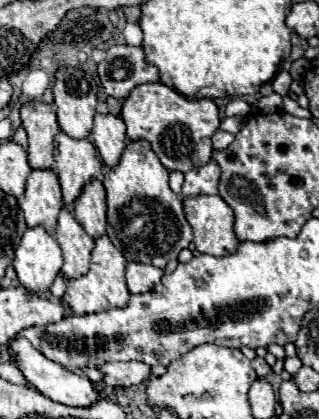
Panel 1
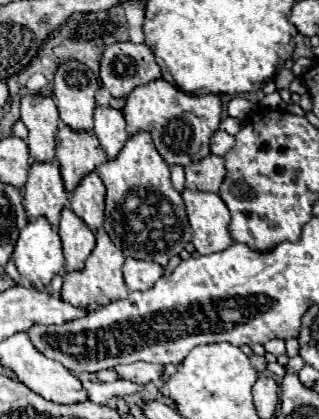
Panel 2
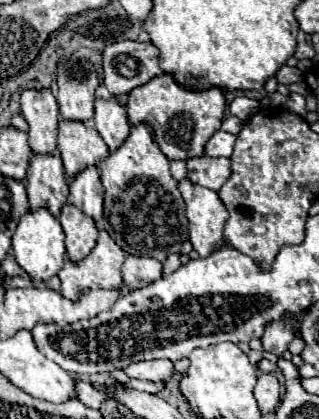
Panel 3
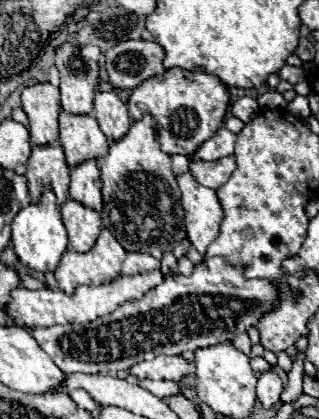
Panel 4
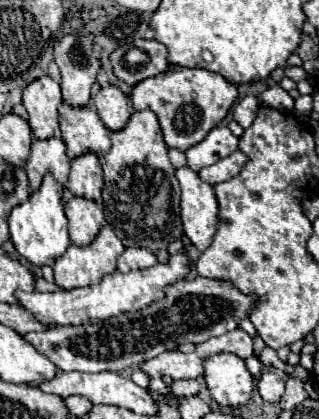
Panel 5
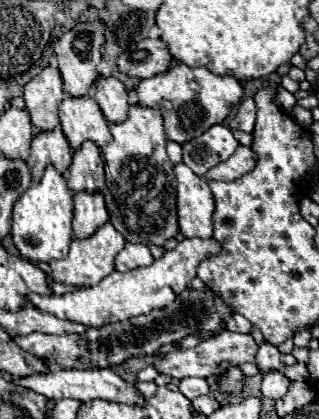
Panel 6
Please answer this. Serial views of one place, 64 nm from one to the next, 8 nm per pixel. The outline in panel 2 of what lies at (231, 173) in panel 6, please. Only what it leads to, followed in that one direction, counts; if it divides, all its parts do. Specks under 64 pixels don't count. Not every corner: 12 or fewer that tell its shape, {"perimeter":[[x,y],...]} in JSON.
{"perimeter":[[206,156],[186,168],[190,190],[218,192],[224,158]]}

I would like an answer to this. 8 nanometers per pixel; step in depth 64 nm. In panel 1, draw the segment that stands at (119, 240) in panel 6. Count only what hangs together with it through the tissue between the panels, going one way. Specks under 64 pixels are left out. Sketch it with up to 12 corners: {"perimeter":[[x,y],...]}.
{"perimeter":[[106,234],[88,274],[68,280],[78,316],[128,304],[126,258]]}

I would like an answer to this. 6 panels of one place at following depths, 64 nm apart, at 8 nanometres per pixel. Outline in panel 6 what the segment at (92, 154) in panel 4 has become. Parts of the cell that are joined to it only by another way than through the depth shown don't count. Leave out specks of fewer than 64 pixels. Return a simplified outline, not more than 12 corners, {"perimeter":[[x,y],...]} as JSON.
{"perimeter":[[66,96],[60,124],[72,150],[112,140],[90,96]]}

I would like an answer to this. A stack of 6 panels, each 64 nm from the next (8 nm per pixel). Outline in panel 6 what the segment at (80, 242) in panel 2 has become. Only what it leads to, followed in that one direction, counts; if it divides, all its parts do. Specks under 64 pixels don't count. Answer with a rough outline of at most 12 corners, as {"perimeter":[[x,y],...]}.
{"perimeter":[[102,192],[74,194],[72,230],[92,236],[108,222]]}

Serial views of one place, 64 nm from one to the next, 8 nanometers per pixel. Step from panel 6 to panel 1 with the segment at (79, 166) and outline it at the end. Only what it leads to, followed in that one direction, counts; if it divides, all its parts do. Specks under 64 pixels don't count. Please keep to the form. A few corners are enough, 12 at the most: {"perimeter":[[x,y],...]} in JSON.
{"perimeter":[[92,178],[74,218],[96,238],[106,232],[106,190]]}

